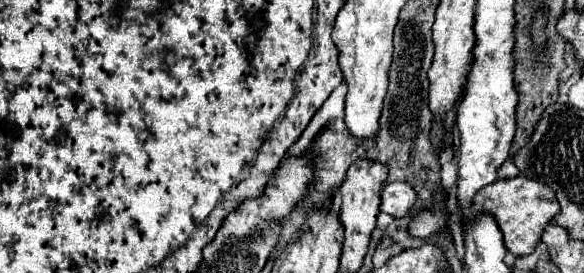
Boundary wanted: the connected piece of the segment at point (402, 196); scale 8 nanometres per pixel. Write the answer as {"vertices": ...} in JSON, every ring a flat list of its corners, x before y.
{"vertices":[[391,183,381,189,381,211,393,217,405,217,417,203,415,189,409,183]]}

